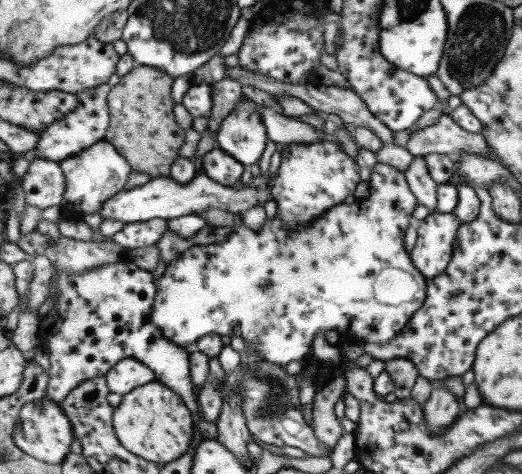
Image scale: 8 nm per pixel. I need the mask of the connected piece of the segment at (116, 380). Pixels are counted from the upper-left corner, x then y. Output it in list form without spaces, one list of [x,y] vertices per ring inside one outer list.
[[[125,359],[105,376],[109,393],[130,394],[131,390],[157,380],[155,370],[147,367],[141,360]]]

